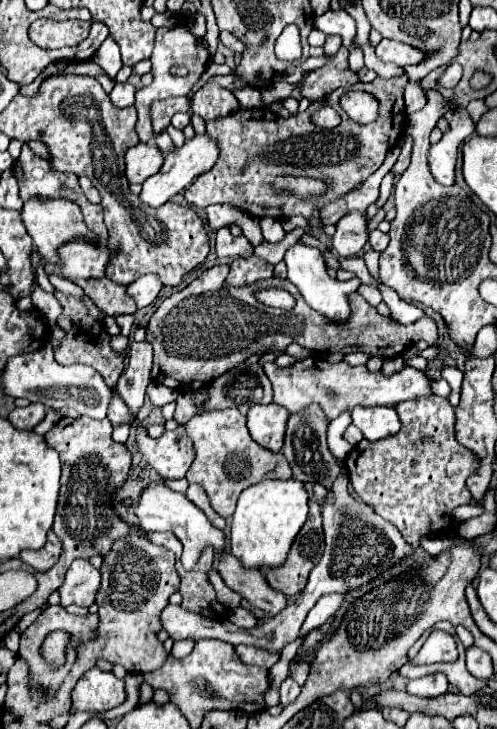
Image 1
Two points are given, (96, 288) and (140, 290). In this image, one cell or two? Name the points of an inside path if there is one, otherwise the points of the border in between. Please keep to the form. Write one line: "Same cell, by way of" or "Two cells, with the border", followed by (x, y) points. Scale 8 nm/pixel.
Two cells, with the border (127, 286), (127, 291), (129, 292), (129, 295), (135, 300), (138, 309)

